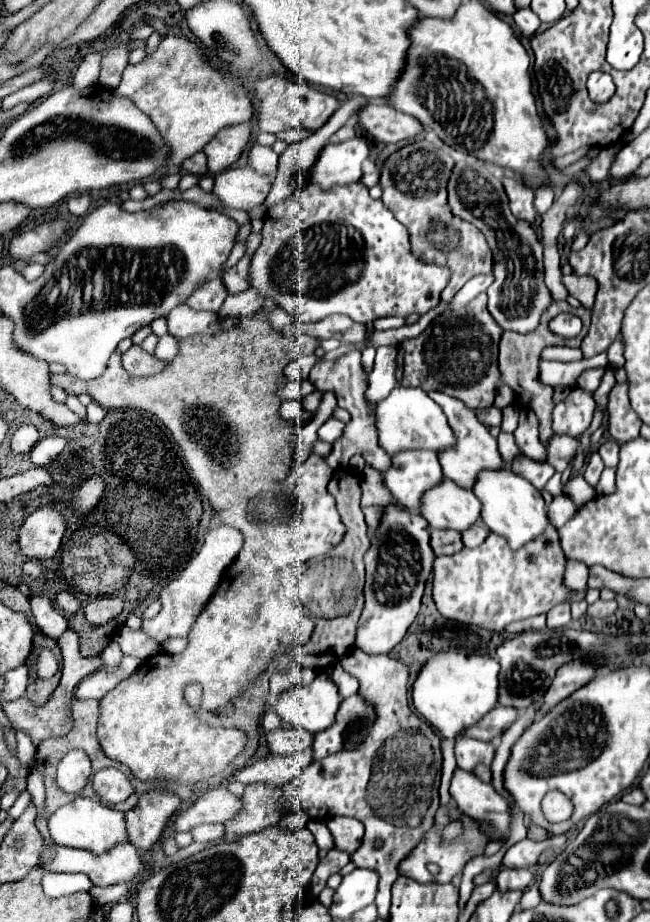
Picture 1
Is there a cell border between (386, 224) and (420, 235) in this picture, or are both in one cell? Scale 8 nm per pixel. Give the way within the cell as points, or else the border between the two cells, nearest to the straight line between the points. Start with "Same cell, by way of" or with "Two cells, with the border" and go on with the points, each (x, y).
Two cells, with the border (382, 199), (385, 206), (393, 212), (395, 218), (409, 230), (413, 252), (423, 262), (446, 266), (452, 270), (449, 285), (443, 290), (442, 300)

